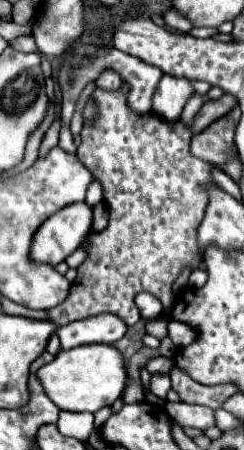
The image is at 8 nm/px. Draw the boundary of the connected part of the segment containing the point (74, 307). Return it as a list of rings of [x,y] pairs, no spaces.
[[[95,89],[93,97],[99,105],[99,119],[93,125],[83,127],[77,157],[89,171],[93,171],[95,179],[99,179],[103,187],[103,201],[109,209],[109,225],[91,237],[89,255],[77,267],[79,275],[75,279],[75,287],[71,287],[67,301],[53,307],[49,315],[53,323],[65,325],[77,319],[111,311],[113,315],[119,315],[127,325],[135,325],[141,319],[139,309],[133,303],[137,293],[147,291],[155,295],[167,309],[173,303],[175,279],[183,269],[197,269],[203,261],[197,245],[197,229],[207,207],[207,193],[201,189],[201,183],[211,179],[211,171],[207,163],[191,155],[193,133],[183,121],[169,123],[153,113],[137,115],[129,111],[123,89],[117,93]]]

